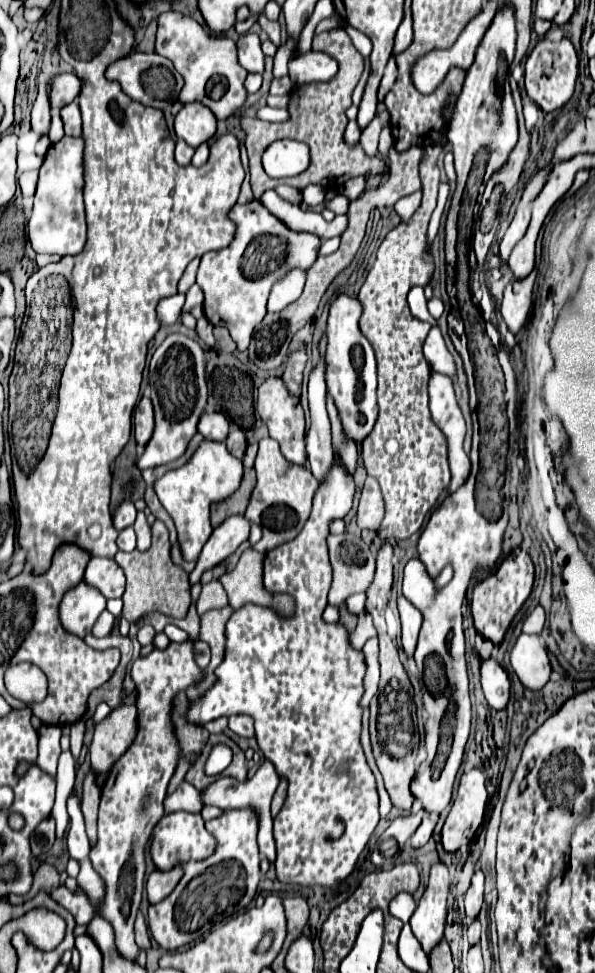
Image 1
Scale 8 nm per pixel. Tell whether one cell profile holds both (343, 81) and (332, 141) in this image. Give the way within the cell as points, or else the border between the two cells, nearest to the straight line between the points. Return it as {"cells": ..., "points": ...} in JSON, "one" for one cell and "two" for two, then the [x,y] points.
{"cells":"one","points":[[340,91],[336,97],[333,131]]}

